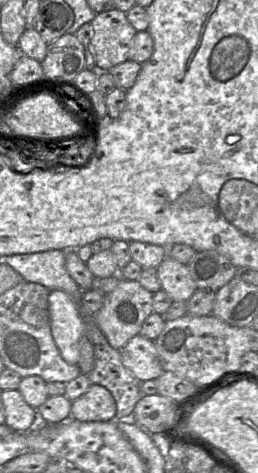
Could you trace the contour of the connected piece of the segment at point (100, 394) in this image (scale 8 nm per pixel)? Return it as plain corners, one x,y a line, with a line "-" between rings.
91,384
88,390
71,403
70,418
81,422
114,421
116,402
103,386

